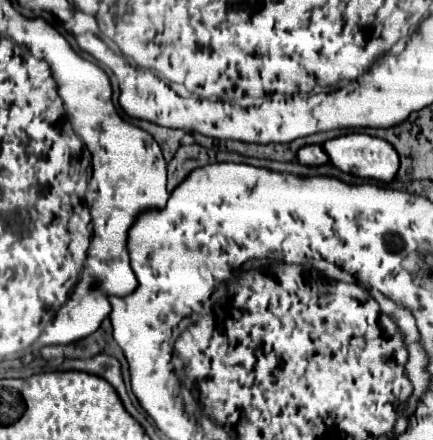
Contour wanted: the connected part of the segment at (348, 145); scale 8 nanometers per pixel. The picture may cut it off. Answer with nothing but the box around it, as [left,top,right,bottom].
[324,134,400,182]

